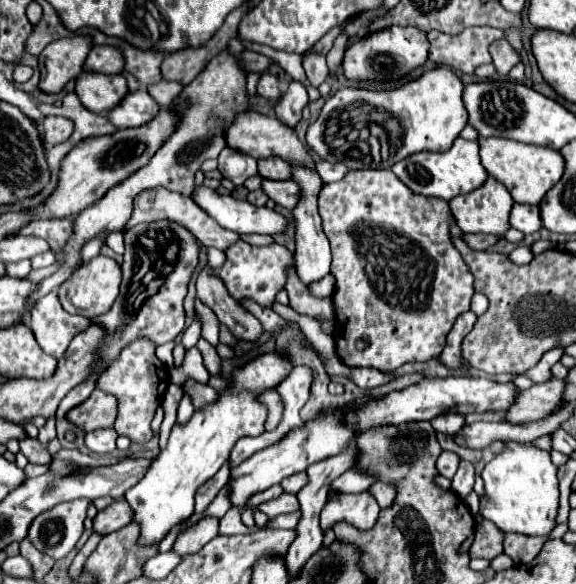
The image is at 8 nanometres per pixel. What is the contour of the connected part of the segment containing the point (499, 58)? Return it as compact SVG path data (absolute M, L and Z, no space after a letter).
M506 39L494 41L494 43L492 43L492 49L490 49L490 55L492 55L492 63L494 63L496 69L498 69L498 75L508 75L508 71L510 71L516 63L520 63L518 51L516 51Z

